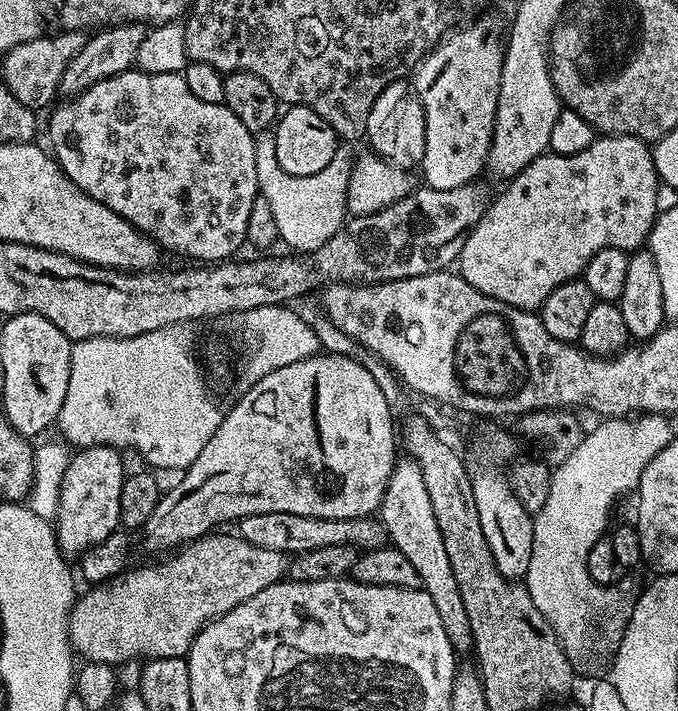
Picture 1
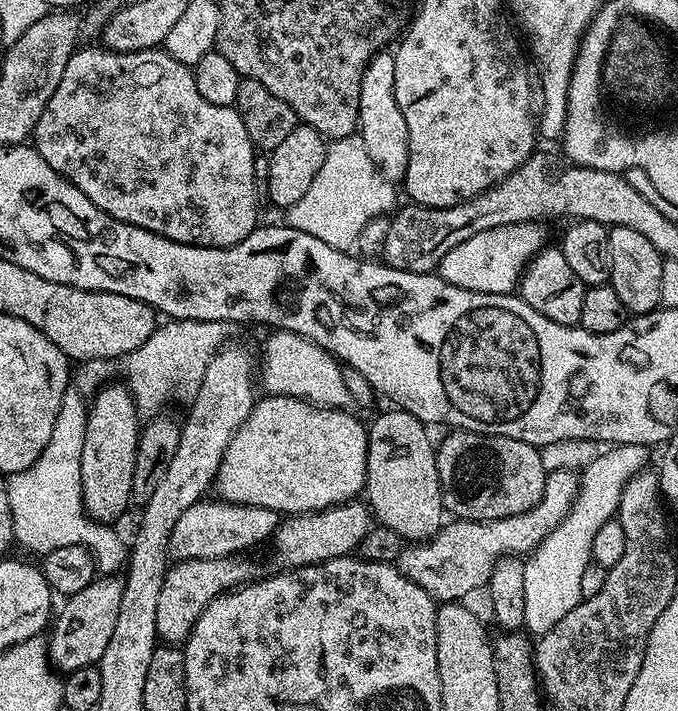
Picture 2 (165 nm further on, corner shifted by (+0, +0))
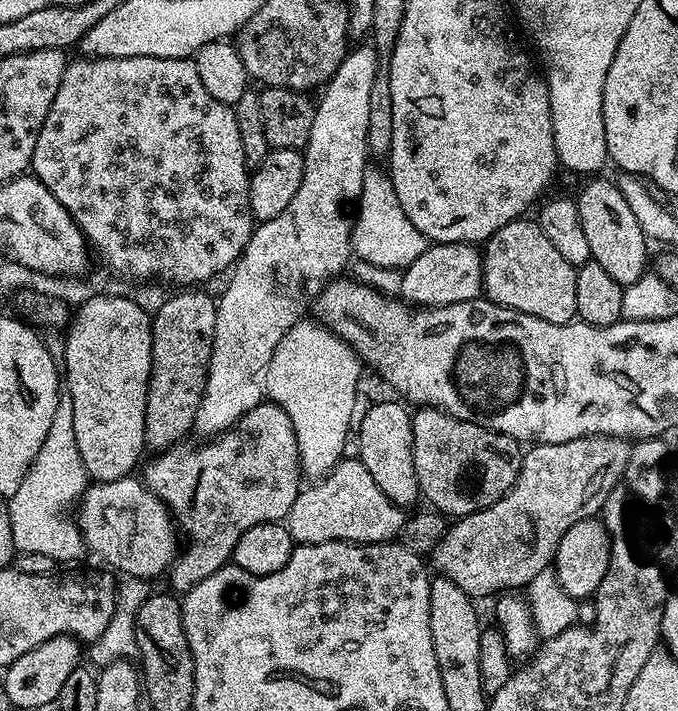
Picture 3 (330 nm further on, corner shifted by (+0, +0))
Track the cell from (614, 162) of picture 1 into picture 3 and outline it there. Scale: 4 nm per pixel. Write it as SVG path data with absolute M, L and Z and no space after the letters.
M433 243L410 266L403 269L399 295L407 303L422 308L437 308L454 302L475 300L482 292L482 252L476 244Z

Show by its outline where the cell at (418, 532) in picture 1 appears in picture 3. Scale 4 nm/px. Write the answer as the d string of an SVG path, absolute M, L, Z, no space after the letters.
M399 399L396 400L380 400L365 410L364 417L359 417L360 452L358 452L358 459L362 462L362 466L366 466L366 470L370 470L374 482L378 482L382 494L386 494L388 500L393 500L401 506L409 506L408 504L421 499L418 474L414 474L412 412L404 409L405 405Z

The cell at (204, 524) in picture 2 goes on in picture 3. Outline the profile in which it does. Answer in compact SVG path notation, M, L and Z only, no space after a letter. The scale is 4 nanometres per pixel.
M135 475L123 476L114 482L92 482L84 489L84 495L78 501L78 523L84 536L85 545L92 548L108 564L128 578L149 578L165 571L178 555L178 528L166 505L148 489L143 479Z

